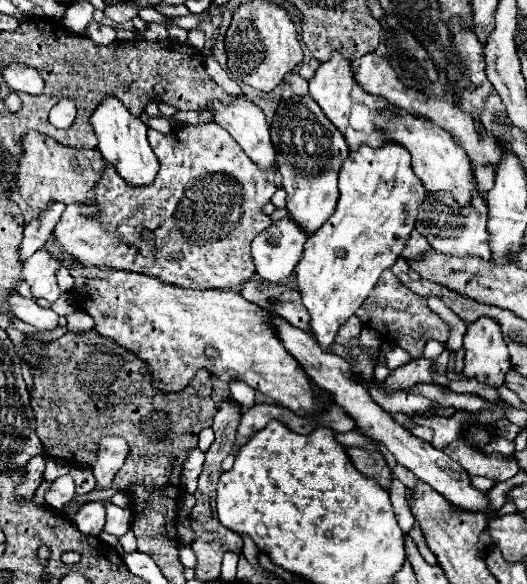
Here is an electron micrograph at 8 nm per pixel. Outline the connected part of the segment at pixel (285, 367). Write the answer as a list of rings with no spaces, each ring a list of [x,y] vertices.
[[[72,266],[70,274],[76,280],[76,290],[72,290],[72,296],[76,298],[78,306],[84,308],[96,320],[94,330],[146,360],[152,372],[152,380],[162,392],[180,392],[194,378],[196,370],[206,368],[210,374],[224,382],[246,382],[248,386],[270,396],[284,408],[290,408],[298,416],[316,416],[328,408],[328,404],[322,402],[314,392],[312,380],[308,378],[304,368],[300,368],[300,362],[294,360],[294,356],[284,348],[282,340],[276,338],[276,330],[270,328],[274,314],[260,308],[258,304],[244,300],[238,292],[192,288],[188,290],[174,284],[166,284],[146,274],[96,266]]]

